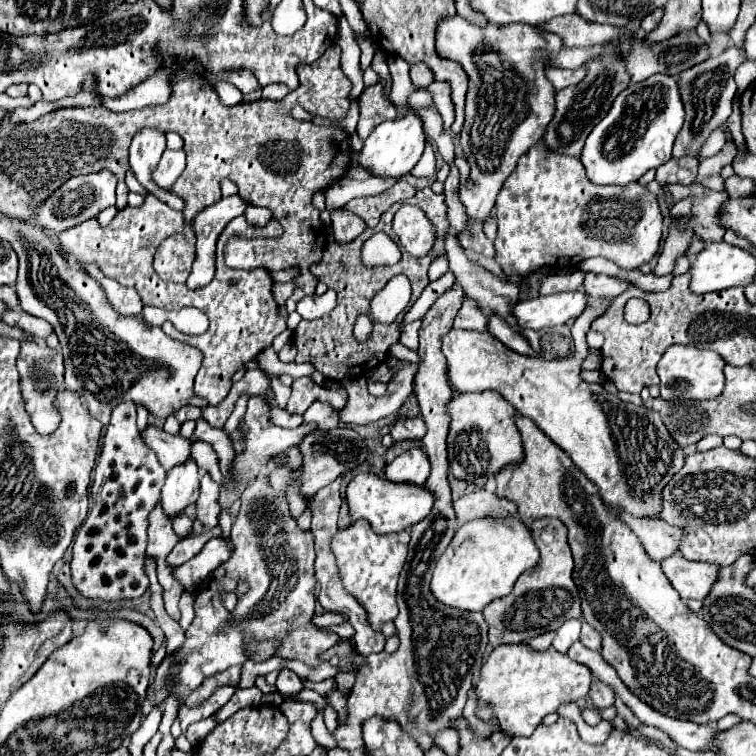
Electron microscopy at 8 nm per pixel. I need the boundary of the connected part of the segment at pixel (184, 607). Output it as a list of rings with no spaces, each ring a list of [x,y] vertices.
[[[185,590],[179,599],[179,609],[181,609],[181,618],[179,625],[183,630],[187,630],[194,619],[193,595]]]

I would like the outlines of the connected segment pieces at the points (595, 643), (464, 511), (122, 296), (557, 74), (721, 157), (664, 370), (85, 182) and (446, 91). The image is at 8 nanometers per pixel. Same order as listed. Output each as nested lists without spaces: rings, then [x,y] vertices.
[[[583,623],[581,643],[583,643],[587,649],[593,649],[593,651],[599,651],[599,649],[601,649],[601,637],[599,637],[599,633],[597,633],[589,623]]]
[[[479,489],[475,493],[463,495],[453,503],[453,509],[457,513],[457,519],[461,523],[483,517],[483,515],[493,515],[497,513],[497,517],[507,517],[507,515],[515,515],[517,513],[517,503],[513,503],[511,499],[499,497],[497,493],[489,493],[485,489]]]
[[[83,263],[82,265],[86,271],[89,271],[95,277],[97,283],[101,283],[101,289],[105,291],[107,301],[113,305],[113,309],[117,309],[117,315],[131,317],[131,315],[139,315],[141,313],[143,305],[141,305],[141,299],[139,299],[135,289],[123,287],[117,281],[105,277],[94,263]]]
[[[581,67],[581,69],[577,69],[577,71],[547,69],[545,75],[547,75],[547,79],[553,83],[555,91],[561,91],[561,89],[565,89],[565,87],[569,87],[569,85],[579,85],[579,83],[583,81],[583,77],[587,75],[587,71],[585,71],[585,67]]]
[[[725,143],[725,147],[721,149],[721,153],[713,155],[713,157],[707,157],[699,163],[699,173],[693,181],[693,185],[701,183],[703,179],[711,177],[711,175],[721,175],[723,167],[725,165],[731,165],[733,163],[733,157],[735,157],[735,145],[733,143]]]
[[[671,345],[659,365],[657,365],[657,373],[659,373],[659,389],[661,389],[661,399],[665,401],[687,401],[687,399],[713,399],[723,391],[723,383],[725,383],[725,375],[723,375],[723,367],[725,361],[721,355],[717,355],[715,351],[703,351],[697,347],[689,347],[689,345]]]
[[[108,170],[71,177],[55,193],[51,193],[43,203],[39,203],[35,207],[35,221],[37,221],[37,225],[41,225],[43,229],[49,229],[53,233],[79,225],[81,221],[87,221],[87,219],[99,215],[105,207],[115,205],[116,183],[117,178]]]
[[[433,81],[433,85],[429,85],[427,89],[433,93],[435,107],[443,117],[443,127],[449,129],[455,121],[455,107],[451,101],[451,85],[447,81]]]

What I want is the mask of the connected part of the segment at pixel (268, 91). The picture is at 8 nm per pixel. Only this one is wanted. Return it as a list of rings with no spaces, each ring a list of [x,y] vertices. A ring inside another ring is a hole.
[[[271,83],[267,87],[263,87],[263,99],[271,99],[271,101],[279,101],[281,97],[285,97],[289,93],[289,87],[283,83]]]

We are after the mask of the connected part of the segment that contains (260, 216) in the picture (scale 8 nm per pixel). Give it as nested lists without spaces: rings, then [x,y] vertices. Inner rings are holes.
[[[247,205],[247,211],[245,211],[245,217],[253,223],[253,225],[265,225],[271,221],[271,213],[263,207],[253,207],[253,205]]]

